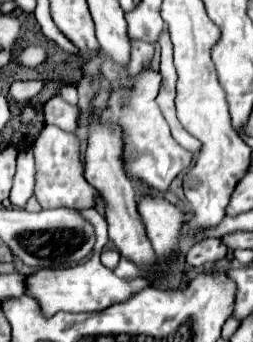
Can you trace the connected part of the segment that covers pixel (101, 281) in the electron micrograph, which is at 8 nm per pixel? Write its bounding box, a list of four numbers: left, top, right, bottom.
[24,209,150,317]

